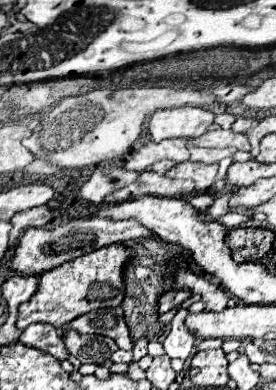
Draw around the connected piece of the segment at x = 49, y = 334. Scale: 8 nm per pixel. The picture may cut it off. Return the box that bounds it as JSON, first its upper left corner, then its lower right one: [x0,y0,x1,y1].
[19,323,69,359]

